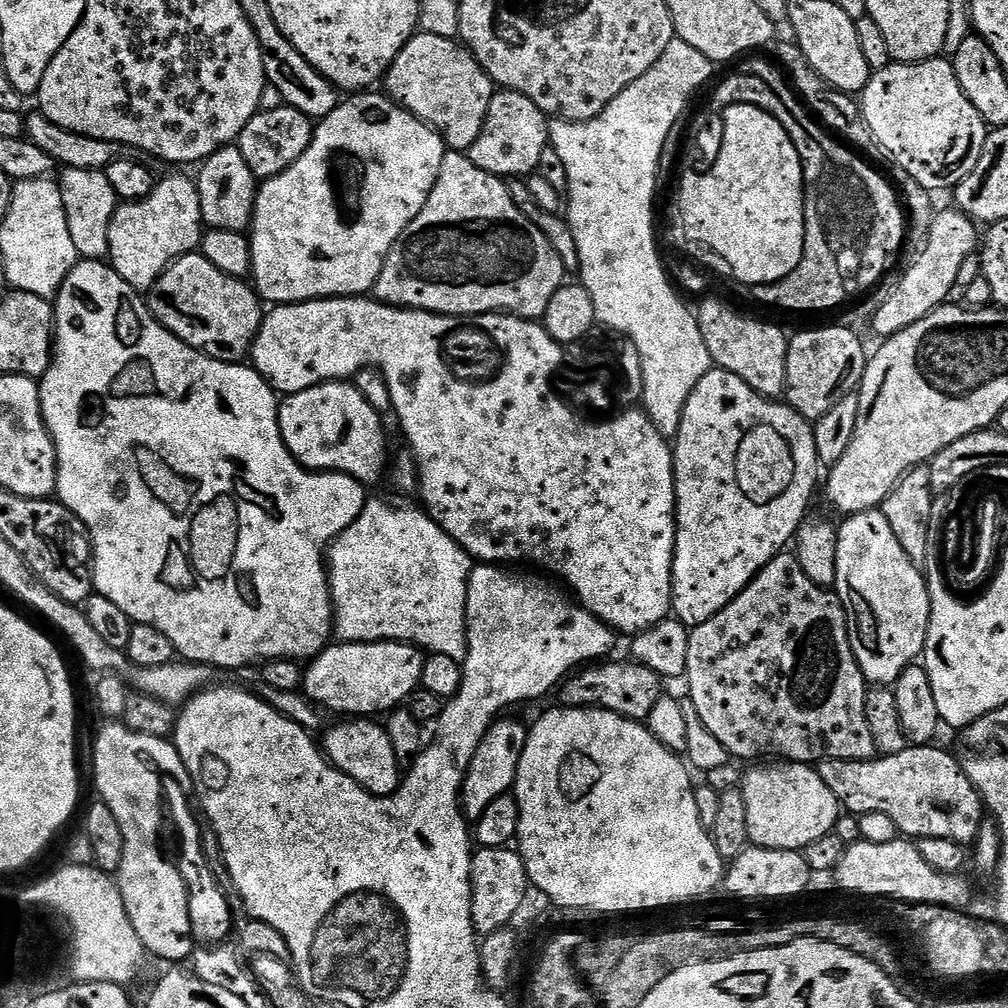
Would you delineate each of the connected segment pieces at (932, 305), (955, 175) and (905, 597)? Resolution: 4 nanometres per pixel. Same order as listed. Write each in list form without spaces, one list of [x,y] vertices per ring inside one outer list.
[[[937,211],[932,219],[930,234],[926,238],[926,246],[920,256],[915,257],[912,265],[904,272],[904,277],[889,291],[886,302],[870,319],[871,330],[877,337],[887,338],[906,330],[906,326],[914,326],[926,314],[930,314],[949,299],[951,292],[957,291],[958,270],[966,258],[970,258],[978,248],[977,221],[971,220],[965,212]]]
[[[937,58],[923,60],[917,64],[891,63],[887,68],[877,68],[868,80],[858,100],[862,113],[863,127],[868,127],[870,135],[884,152],[892,155],[892,164],[902,166],[910,178],[926,186],[926,190],[939,194],[947,190],[955,190],[963,180],[978,166],[978,158],[982,158],[982,146],[986,146],[986,138],[990,131],[989,125],[974,110],[970,98],[958,86],[958,78],[954,74],[951,59]]]
[[[884,511],[855,512],[843,522],[845,524],[841,523],[836,533],[838,562],[834,591],[842,602],[844,615],[848,618],[850,646],[869,685],[892,686],[902,674],[902,670],[921,659],[932,613],[928,582],[925,573],[912,564],[910,558],[906,558],[906,550],[902,550],[894,530],[890,530],[890,522],[886,522]]]

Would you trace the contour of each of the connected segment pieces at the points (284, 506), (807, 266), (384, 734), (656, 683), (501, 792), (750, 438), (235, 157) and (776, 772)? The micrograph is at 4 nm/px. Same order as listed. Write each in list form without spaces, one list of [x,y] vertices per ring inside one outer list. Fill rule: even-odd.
[[[81,259],[81,260],[80,260],[80,261],[79,261],[79,263],[78,263],[78,264],[76,264],[76,265],[75,265],[75,266],[74,266],[74,268],[73,268],[73,269],[72,269],[72,270],[70,270],[70,272],[69,272],[69,276],[68,276],[68,277],[67,277],[67,278],[66,278],[66,279],[65,279],[65,281],[64,281],[64,282],[62,282],[62,284],[61,284],[61,286],[60,286],[60,288],[59,288],[59,289],[58,289],[58,290],[57,290],[57,292],[56,292],[56,295],[55,295],[55,297],[54,297],[54,351],[53,351],[53,353],[52,353],[52,365],[51,365],[51,366],[50,366],[50,367],[49,367],[49,368],[48,368],[48,369],[47,369],[47,370],[46,370],[46,374],[45,374],[45,375],[44,375],[44,377],[43,377],[43,378],[42,378],[42,379],[41,379],[41,380],[40,380],[40,381],[39,381],[39,385],[40,385],[40,405],[41,405],[41,406],[42,406],[42,414],[43,414],[43,415],[44,415],[44,425],[45,425],[45,426],[46,426],[46,427],[47,427],[47,428],[48,428],[48,432],[49,432],[49,433],[50,433],[50,434],[51,434],[51,435],[52,435],[52,441],[53,441],[53,442],[54,442],[54,446],[55,446],[55,447],[56,447],[56,490],[55,490],[55,495],[56,495],[56,496],[57,496],[57,497],[58,497],[58,499],[59,499],[59,501],[60,501],[60,503],[61,503],[61,504],[64,504],[64,505],[65,505],[65,506],[66,506],[66,507],[67,507],[67,508],[69,508],[69,510],[70,510],[70,511],[72,511],[72,512],[73,512],[73,514],[75,514],[75,515],[76,515],[76,516],[77,516],[77,517],[78,517],[78,518],[79,518],[79,520],[80,520],[80,521],[81,521],[81,522],[83,522],[83,523],[84,523],[84,524],[85,524],[85,525],[86,525],[86,526],[87,526],[87,527],[88,527],[88,536],[89,536],[89,537],[90,537],[90,539],[91,539],[91,540],[92,540],[92,583],[93,583],[93,585],[94,585],[94,588],[95,588],[95,591],[96,591],[96,592],[97,592],[97,593],[99,593],[99,595],[102,595],[102,596],[105,596],[105,597],[106,597],[106,598],[110,598],[110,602],[114,602],[114,603],[115,603],[115,604],[117,604],[117,606],[119,606],[119,608],[120,608],[120,609],[122,609],[122,610],[126,610],[126,614],[127,614],[127,615],[128,615],[128,616],[129,616],[129,618],[130,618],[130,619],[131,619],[131,620],[132,620],[132,621],[133,621],[133,622],[135,622],[135,623],[137,623],[137,624],[149,624],[149,625],[150,625],[150,626],[154,626],[154,627],[155,627],[155,628],[157,628],[157,629],[158,629],[158,630],[162,630],[162,634],[166,634],[166,638],[170,638],[170,642],[171,642],[171,643],[172,643],[172,644],[173,644],[173,646],[175,646],[175,647],[176,647],[176,651],[177,651],[177,653],[179,653],[179,655],[180,655],[180,656],[181,656],[181,657],[183,657],[183,659],[184,659],[184,660],[185,660],[185,661],[188,661],[188,662],[191,662],[191,663],[193,663],[193,664],[206,664],[206,665],[208,665],[208,667],[209,667],[209,668],[211,668],[211,669],[213,669],[213,670],[219,670],[219,668],[244,668],[244,667],[246,667],[246,666],[247,666],[247,664],[257,664],[257,666],[260,666],[260,665],[263,665],[263,664],[264,664],[264,663],[265,663],[265,662],[267,662],[267,661],[269,661],[269,660],[298,660],[298,661],[301,661],[301,662],[308,662],[308,661],[311,661],[311,659],[312,659],[312,657],[313,657],[313,656],[319,656],[319,655],[320,655],[320,651],[321,651],[321,650],[322,650],[322,649],[323,649],[323,648],[327,648],[327,647],[328,647],[328,645],[329,645],[329,643],[330,643],[330,641],[331,641],[331,640],[332,640],[332,639],[333,639],[333,636],[334,636],[334,609],[333,609],[333,606],[332,606],[332,592],[331,592],[331,590],[329,590],[329,588],[328,588],[328,569],[327,569],[327,567],[326,567],[326,553],[327,553],[327,551],[328,551],[328,549],[329,549],[329,547],[330,547],[330,545],[331,545],[331,543],[332,543],[332,541],[333,541],[333,540],[335,540],[335,539],[336,539],[336,537],[337,537],[337,536],[341,536],[341,535],[342,535],[342,534],[343,534],[343,532],[345,532],[345,530],[346,530],[346,529],[348,529],[348,527],[350,527],[350,525],[352,525],[352,523],[354,523],[354,521],[355,521],[355,520],[356,520],[356,519],[357,519],[357,518],[358,518],[358,517],[359,517],[359,516],[360,516],[360,515],[361,515],[361,514],[362,514],[362,510],[363,510],[363,509],[364,509],[364,505],[365,505],[365,503],[366,503],[366,495],[365,495],[365,496],[364,496],[364,492],[366,492],[366,488],[365,488],[365,485],[363,485],[363,484],[361,484],[361,483],[360,483],[360,481],[359,481],[359,480],[356,480],[356,479],[355,479],[355,478],[353,478],[353,477],[352,477],[352,476],[347,476],[347,475],[346,475],[346,474],[342,474],[342,473],[341,473],[341,472],[317,472],[317,471],[315,471],[315,470],[309,470],[309,469],[306,469],[306,468],[304,468],[304,467],[303,467],[303,466],[301,466],[301,465],[300,465],[300,463],[298,463],[298,461],[297,461],[297,460],[296,460],[296,459],[294,459],[294,457],[293,457],[293,456],[292,456],[292,455],[291,455],[291,454],[290,454],[290,450],[289,450],[289,449],[288,449],[288,447],[287,447],[287,446],[286,446],[286,442],[285,442],[285,441],[284,441],[284,439],[283,439],[283,438],[282,438],[282,434],[281,434],[281,433],[280,433],[280,409],[279,409],[279,407],[278,407],[278,396],[277,396],[277,393],[276,393],[276,392],[275,392],[275,391],[274,391],[274,390],[273,390],[273,388],[271,388],[271,386],[270,386],[270,385],[269,385],[269,384],[267,384],[267,383],[266,383],[266,381],[264,381],[264,380],[263,380],[263,379],[262,379],[262,378],[261,378],[261,376],[260,376],[260,375],[258,375],[258,373],[257,373],[257,372],[256,372],[256,370],[255,370],[255,368],[253,368],[253,367],[251,367],[251,366],[249,366],[249,365],[248,365],[248,364],[247,364],[247,363],[244,363],[244,362],[241,362],[241,363],[239,363],[239,364],[227,364],[227,363],[226,363],[226,362],[222,362],[222,361],[221,361],[221,360],[215,360],[215,359],[214,359],[214,358],[210,358],[210,357],[209,357],[209,356],[207,356],[207,355],[206,355],[206,354],[202,354],[202,353],[201,353],[201,352],[199,352],[199,351],[198,351],[198,350],[194,350],[194,349],[193,349],[193,348],[191,348],[191,346],[190,346],[190,345],[188,345],[188,344],[187,344],[187,343],[186,343],[186,342],[182,342],[182,341],[181,341],[181,340],[179,340],[179,338],[178,338],[178,337],[177,337],[177,336],[175,336],[175,334],[174,334],[174,333],[172,333],[172,332],[171,332],[171,331],[170,331],[170,330],[166,330],[166,329],[165,329],[165,328],[164,328],[164,327],[163,327],[163,326],[162,326],[162,325],[160,325],[160,324],[159,324],[159,323],[158,323],[158,321],[157,321],[157,320],[155,320],[155,318],[154,318],[154,317],[152,317],[152,311],[150,311],[150,310],[149,310],[149,308],[148,308],[148,305],[147,305],[147,303],[146,303],[146,300],[145,300],[145,297],[144,297],[144,296],[143,296],[143,295],[141,295],[141,293],[138,293],[138,292],[135,292],[135,291],[134,291],[134,290],[133,290],[133,289],[132,289],[132,287],[130,287],[130,285],[129,285],[129,284],[127,284],[127,283],[126,283],[126,281],[125,281],[125,280],[123,280],[123,278],[122,278],[122,277],[121,277],[121,276],[120,276],[120,275],[118,275],[118,273],[117,273],[117,272],[116,272],[116,271],[114,271],[114,269],[113,269],[113,268],[112,268],[112,265],[111,265],[111,263],[108,263],[108,262],[105,262],[105,261],[104,261],[104,260],[86,260],[86,259]]]
[[[804,208],[804,212],[812,212],[812,220],[804,220],[804,245],[802,246],[802,262],[794,266],[794,270],[786,278],[776,284],[757,284],[751,289],[752,296],[769,304],[772,308],[785,308],[788,312],[828,312],[840,305],[840,276],[836,276],[836,264],[832,261],[832,251],[824,244],[820,236],[819,221],[816,220],[816,208]]]
[[[352,718],[340,723],[344,724],[333,723],[323,733],[322,751],[328,763],[354,778],[354,782],[358,782],[370,794],[392,795],[402,783],[402,766],[396,760],[394,746],[390,746],[387,727],[372,718]]]
[[[620,660],[592,662],[573,671],[559,685],[559,703],[570,708],[605,708],[631,720],[647,721],[654,702],[662,695],[662,677],[654,670],[635,662],[623,664]],[[608,663],[609,664],[604,664]]]
[[[497,719],[488,728],[488,733],[482,738],[478,750],[464,776],[464,790],[462,793],[462,812],[469,821],[475,822],[494,802],[494,798],[509,795],[513,791],[518,774],[518,762],[522,758],[522,750],[528,741],[528,728],[520,725],[516,720]]]
[[[713,370],[702,378],[702,382],[698,382],[698,386],[694,386],[686,402],[678,434],[674,437],[672,468],[676,472],[676,556],[672,559],[672,612],[675,619],[687,624],[689,629],[694,629],[721,612],[775,556],[787,549],[784,548],[787,544],[789,547],[793,543],[806,519],[804,511],[812,500],[812,491],[816,488],[816,479],[820,476],[822,465],[814,442],[814,428],[809,421],[789,408],[787,403],[759,396],[734,373]]]
[[[225,146],[199,165],[200,176],[195,177],[196,189],[200,195],[202,218],[208,228],[238,230],[247,233],[252,222],[252,211],[256,208],[258,181],[246,166],[239,147]]]
[[[760,762],[749,768],[752,769],[745,771],[742,776],[742,803],[748,838],[755,847],[798,852],[835,829],[837,821],[841,819],[842,809],[834,794],[830,794],[826,782],[822,782],[822,778],[816,773],[815,767],[795,762]]]

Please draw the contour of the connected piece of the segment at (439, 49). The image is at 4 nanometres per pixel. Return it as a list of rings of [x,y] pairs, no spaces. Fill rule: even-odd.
[[[421,30],[394,58],[382,88],[388,99],[413,112],[423,124],[431,125],[453,151],[465,151],[477,140],[496,91],[476,57],[459,41]]]

